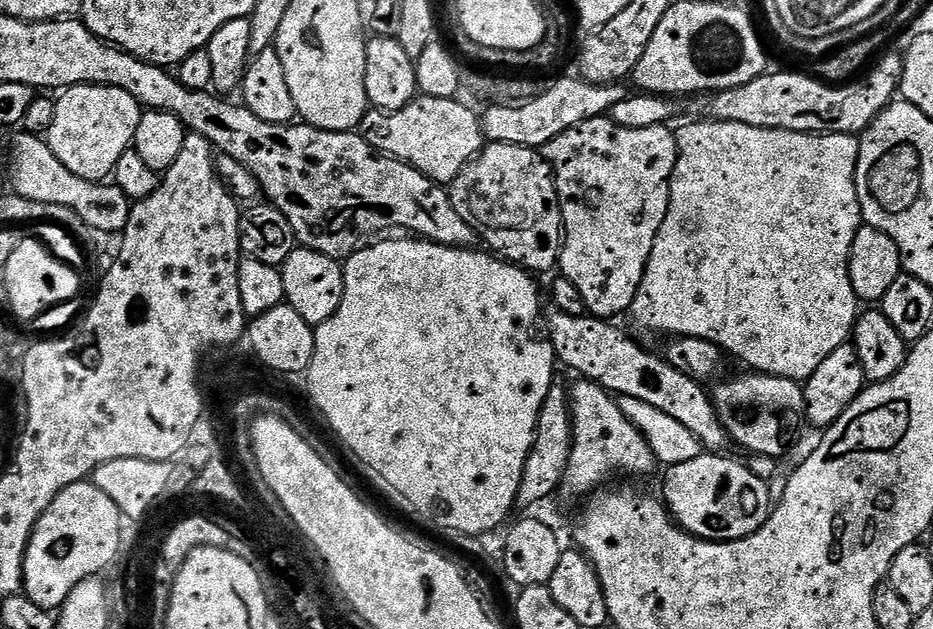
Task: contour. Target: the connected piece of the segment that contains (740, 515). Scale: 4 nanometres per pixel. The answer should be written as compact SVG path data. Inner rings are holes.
M702 454L698 458L690 458L690 462L671 465L664 476L664 493L662 499L672 519L685 532L696 536L699 540L741 540L754 534L766 521L774 503L770 500L768 484L762 478L755 477L748 469L747 463L731 460L728 454Z

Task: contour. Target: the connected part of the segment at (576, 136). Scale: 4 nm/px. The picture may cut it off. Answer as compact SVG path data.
M599 116L583 120L578 126L558 134L550 142L546 142L542 149L544 161L552 167L552 179L556 182L556 193L560 203L560 217L564 223L564 243L560 246L559 275L565 276L582 294L584 311L587 315L595 316L598 320L615 321L631 309L634 298L638 294L638 286L642 286L642 274L646 274L646 266L650 262L650 250L654 250L654 238L658 238L658 230L662 230L662 222L668 213L668 185L672 183L674 166L678 158L676 132L671 127L655 124L646 130L630 130L626 126L618 126L608 116Z

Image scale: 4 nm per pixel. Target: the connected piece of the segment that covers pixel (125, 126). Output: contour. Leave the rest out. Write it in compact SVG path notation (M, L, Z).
M79 84L59 93L54 110L54 122L49 126L46 139L50 150L78 178L93 182L111 177L118 158L133 147L142 109L126 90L114 86Z

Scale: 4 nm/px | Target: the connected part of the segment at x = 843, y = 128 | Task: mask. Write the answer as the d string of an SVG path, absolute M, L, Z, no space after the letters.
M898 51L883 56L875 61L874 67L863 78L838 85L825 84L815 75L812 77L803 76L800 72L768 70L764 75L746 82L746 86L734 86L734 90L705 95L701 99L704 101L700 108L709 120L738 122L766 130L859 137L876 121L878 114L882 114L882 110L892 103L900 87L904 69L903 55Z

